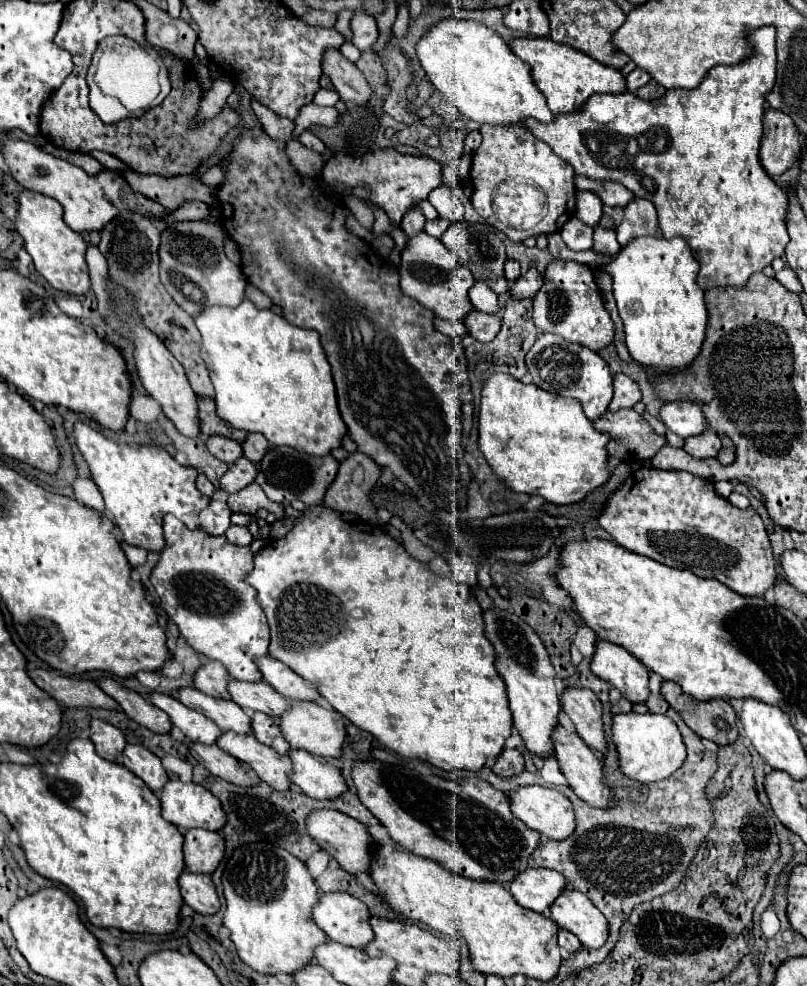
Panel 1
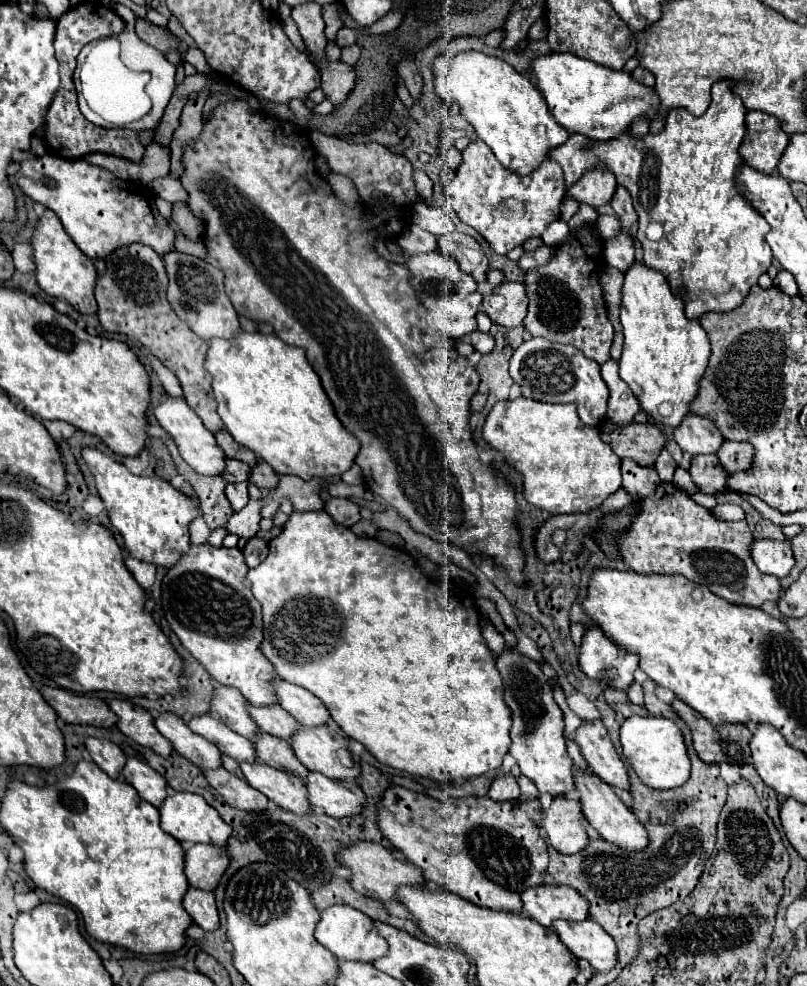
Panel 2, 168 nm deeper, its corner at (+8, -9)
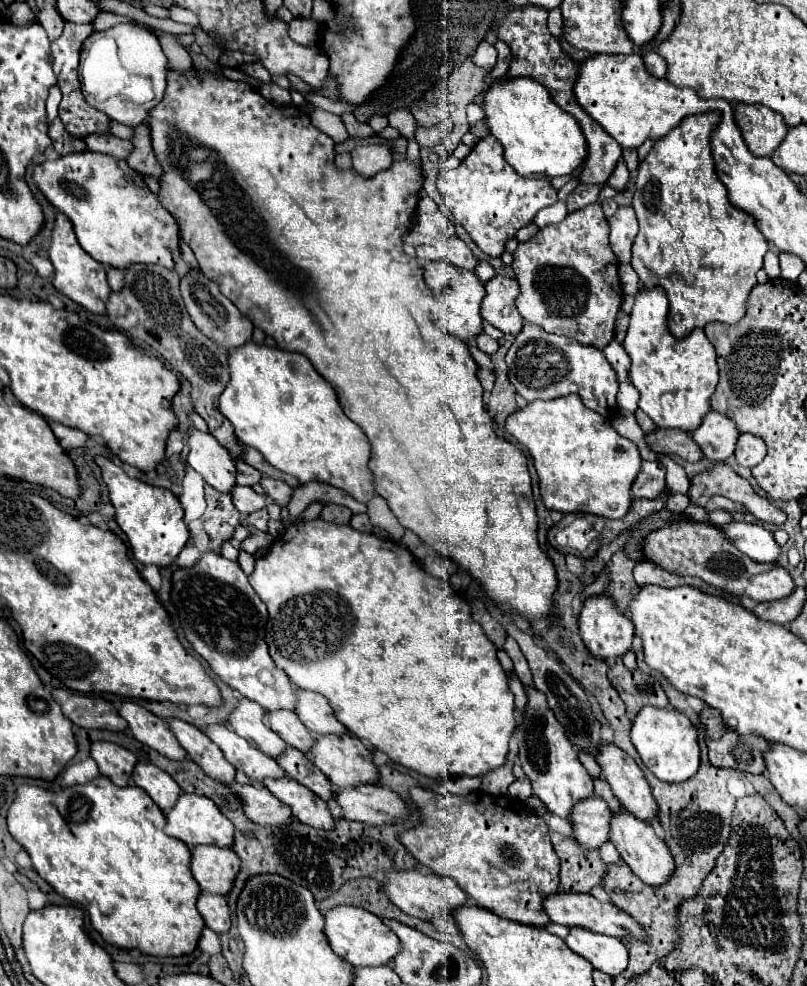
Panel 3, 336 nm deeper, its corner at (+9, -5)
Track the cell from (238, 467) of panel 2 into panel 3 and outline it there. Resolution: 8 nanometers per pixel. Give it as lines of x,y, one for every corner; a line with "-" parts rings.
243,460
237,462
237,484
241,484
241,486
253,486
253,484
257,484
261,478
263,478
263,472
255,470
253,466
249,466
249,464
243,462

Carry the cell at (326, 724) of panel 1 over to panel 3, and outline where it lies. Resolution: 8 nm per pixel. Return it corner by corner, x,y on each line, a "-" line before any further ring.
351,734
317,736
309,756
315,760
315,766
319,766
319,770
323,770
323,774
337,788
353,788
361,784
373,784
379,780
379,770
373,764
373,752
357,736
351,736

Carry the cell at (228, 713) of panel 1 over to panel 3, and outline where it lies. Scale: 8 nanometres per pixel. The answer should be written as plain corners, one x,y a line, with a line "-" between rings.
207,726
203,730
211,742
215,742
225,758
237,768
247,774
251,782
263,782
265,778
283,778
285,770
275,762
275,758
263,754
255,746
251,746
247,740
237,736
233,730
227,726

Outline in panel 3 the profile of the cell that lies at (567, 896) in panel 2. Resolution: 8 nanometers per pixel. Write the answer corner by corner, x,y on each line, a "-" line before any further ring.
571,892
569,894
553,894
551,898
547,898
547,902
543,906
545,906
551,922
555,922
555,924
579,926
579,928
587,928
587,930
593,930
593,932
599,932
605,936
613,936
613,938
647,940
645,930
639,926
639,922
635,922
635,918
631,918
629,914
625,914
611,902
599,902
591,894
571,894

